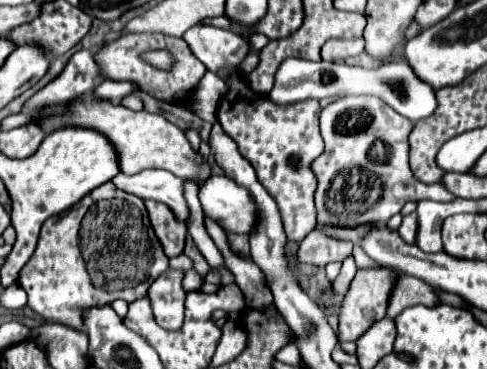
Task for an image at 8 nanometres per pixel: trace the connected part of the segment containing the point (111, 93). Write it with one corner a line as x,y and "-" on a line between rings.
104,80
96,86
94,90
94,96
98,98
106,98
106,100
122,100
124,96
130,96
130,94
140,94
140,86
138,84
132,84
132,82
116,82
116,80

